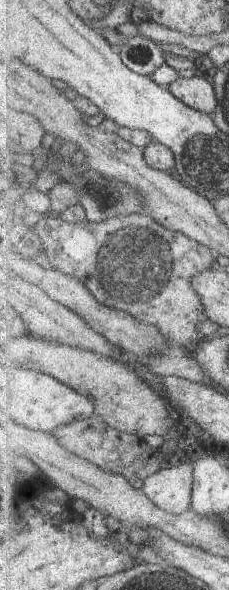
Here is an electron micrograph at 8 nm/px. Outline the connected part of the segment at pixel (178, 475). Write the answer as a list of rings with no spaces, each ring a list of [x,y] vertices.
[[[182,461],[178,466],[166,467],[156,472],[156,474],[148,476],[148,478],[144,480],[144,485],[141,489],[142,493],[144,493],[144,496],[154,505],[164,511],[175,514],[185,512],[188,508],[192,507],[192,466],[193,463]]]

